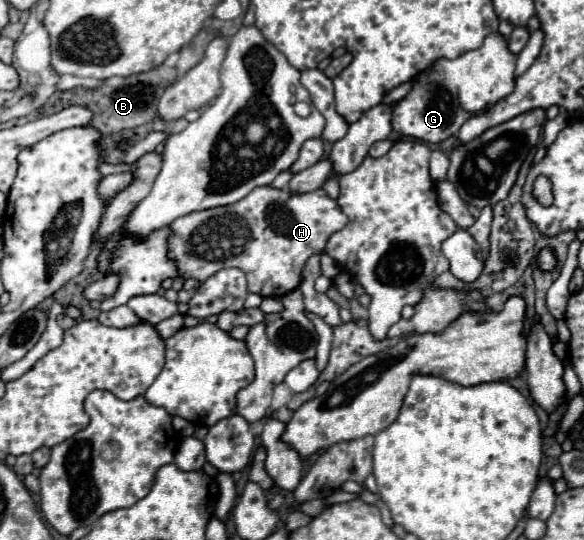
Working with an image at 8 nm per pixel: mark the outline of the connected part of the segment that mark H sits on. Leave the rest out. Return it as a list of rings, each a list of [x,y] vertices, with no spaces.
[[[255,187],[243,201],[175,219],[167,239],[167,257],[177,265],[183,279],[205,281],[225,267],[237,267],[245,273],[251,293],[283,297],[299,287],[305,261],[321,253],[327,239],[345,225],[347,217],[323,189],[291,193],[287,189]]]

